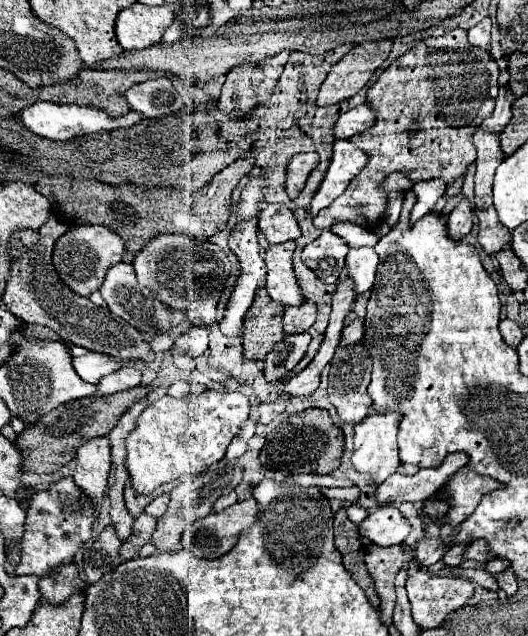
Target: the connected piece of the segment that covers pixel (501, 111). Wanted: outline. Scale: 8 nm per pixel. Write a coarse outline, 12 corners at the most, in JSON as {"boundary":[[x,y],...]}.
{"boundary":[[506,75],[500,77],[496,109],[482,121],[482,129],[500,133],[510,117]]}

